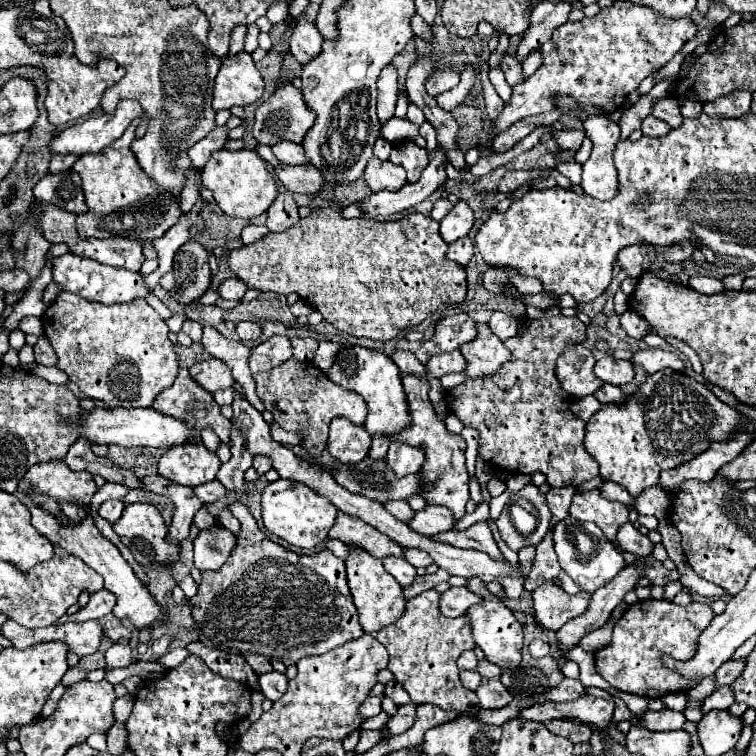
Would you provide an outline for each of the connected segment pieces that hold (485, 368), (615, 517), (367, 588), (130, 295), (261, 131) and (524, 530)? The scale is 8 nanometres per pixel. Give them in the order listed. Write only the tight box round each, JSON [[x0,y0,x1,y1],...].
[[460,323,510,379],[568,489,628,550],[344,545,406,633],[50,253,150,303],[254,83,314,145],[496,483,550,551]]

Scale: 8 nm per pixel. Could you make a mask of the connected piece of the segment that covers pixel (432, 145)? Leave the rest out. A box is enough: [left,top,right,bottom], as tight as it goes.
[419,121,437,154]

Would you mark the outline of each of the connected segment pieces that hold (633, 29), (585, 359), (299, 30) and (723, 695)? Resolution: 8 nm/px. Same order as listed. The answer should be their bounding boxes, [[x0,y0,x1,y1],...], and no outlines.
[[490,1,696,135],[556,345,604,399],[290,21,322,65],[702,685,734,713]]

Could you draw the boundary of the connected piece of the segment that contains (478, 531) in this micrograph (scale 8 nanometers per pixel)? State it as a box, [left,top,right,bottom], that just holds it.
[430,521,502,559]

